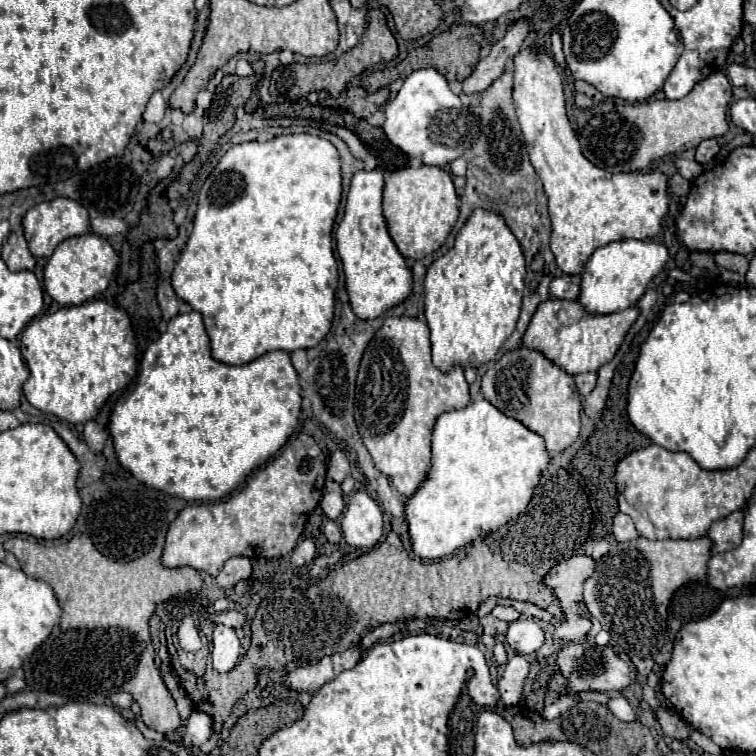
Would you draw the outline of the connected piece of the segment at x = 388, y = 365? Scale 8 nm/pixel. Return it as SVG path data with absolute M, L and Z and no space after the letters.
M387 318L375 338L369 342L357 376L357 398L355 398L355 420L363 444L367 446L375 468L379 468L399 494L411 498L419 484L425 480L431 468L431 432L435 420L449 410L459 410L469 404L469 384L465 382L463 370L455 366L449 374L437 370L431 362L429 328L419 318Z

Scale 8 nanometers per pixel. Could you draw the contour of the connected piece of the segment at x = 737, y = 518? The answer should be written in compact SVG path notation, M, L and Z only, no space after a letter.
M745 508L735 510L731 516L715 522L709 530L709 538L713 540L713 554L721 554L727 550L733 550L741 544L743 538L743 516L745 516Z

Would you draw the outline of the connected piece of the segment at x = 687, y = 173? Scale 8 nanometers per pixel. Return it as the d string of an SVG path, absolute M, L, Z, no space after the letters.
M677 158L673 164L675 164L677 172L679 172L683 178L687 178L687 180L695 180L695 176L699 176L699 174L703 172L701 164L697 164L697 162L691 162L691 160Z

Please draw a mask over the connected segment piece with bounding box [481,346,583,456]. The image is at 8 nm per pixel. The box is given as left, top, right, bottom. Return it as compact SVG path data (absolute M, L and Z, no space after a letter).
M519 346L505 352L481 380L483 396L497 406L503 414L523 422L529 430L545 438L545 446L551 456L569 448L581 430L581 396L575 388L575 378L539 350Z

